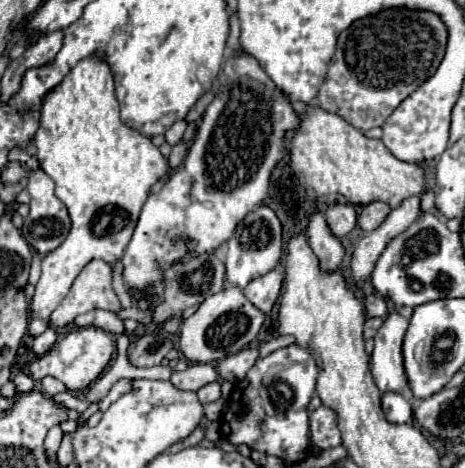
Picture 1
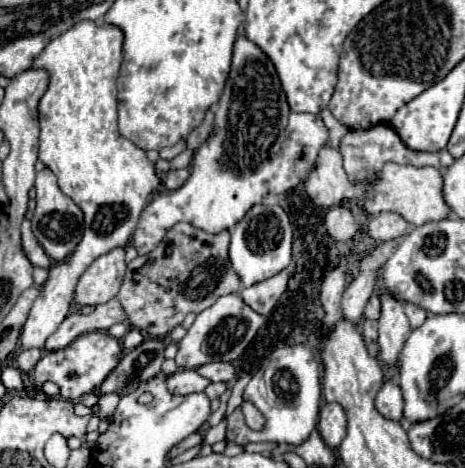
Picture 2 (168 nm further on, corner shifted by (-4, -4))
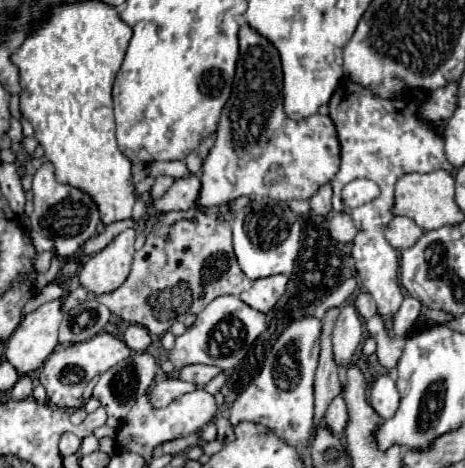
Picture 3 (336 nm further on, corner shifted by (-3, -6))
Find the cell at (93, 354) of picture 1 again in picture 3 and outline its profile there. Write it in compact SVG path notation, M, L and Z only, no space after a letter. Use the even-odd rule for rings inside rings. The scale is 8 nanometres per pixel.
M99 333L93 339L87 339L83 343L75 343L69 347L57 347L49 359L39 369L39 383L47 389L49 403L65 409L77 409L83 407L85 401L91 397L91 391L99 379L101 373L129 357L131 349L121 341L119 337L111 333Z

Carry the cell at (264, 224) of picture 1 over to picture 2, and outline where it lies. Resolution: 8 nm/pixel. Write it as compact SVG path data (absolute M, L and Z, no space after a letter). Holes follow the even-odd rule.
M254 205L230 231L230 261L244 287L264 281L290 265L292 259L292 225L280 205Z

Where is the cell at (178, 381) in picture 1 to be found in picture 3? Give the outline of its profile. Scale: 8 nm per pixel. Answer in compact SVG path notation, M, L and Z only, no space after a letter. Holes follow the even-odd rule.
M169 377L169 379L153 385L153 389L151 389L151 395L153 395L153 397L151 397L151 405L153 405L155 409L165 407L165 405L169 405L173 399L177 399L177 397L181 397L181 395L185 395L185 393L191 393L191 391L195 391L195 389L199 389L199 385L187 383L187 381L179 379L179 377Z

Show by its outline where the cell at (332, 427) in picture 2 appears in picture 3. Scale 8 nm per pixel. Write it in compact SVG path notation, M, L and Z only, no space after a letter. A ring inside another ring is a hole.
M337 395L331 401L331 405L327 407L325 423L333 431L333 435L343 435L345 425L347 425L347 407L345 407L345 401L343 401L341 395Z

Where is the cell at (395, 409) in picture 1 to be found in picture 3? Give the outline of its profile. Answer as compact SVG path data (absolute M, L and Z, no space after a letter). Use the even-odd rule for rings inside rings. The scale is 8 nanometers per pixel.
M381 375L377 381L373 381L369 403L383 419L391 419L395 415L399 407L399 393L395 387L395 381L389 375Z

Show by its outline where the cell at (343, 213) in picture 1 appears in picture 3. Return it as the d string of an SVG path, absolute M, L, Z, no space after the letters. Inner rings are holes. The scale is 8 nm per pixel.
M335 213L331 219L329 219L329 233L335 241L339 243L349 243L353 241L357 229L351 221L351 217L347 213Z

